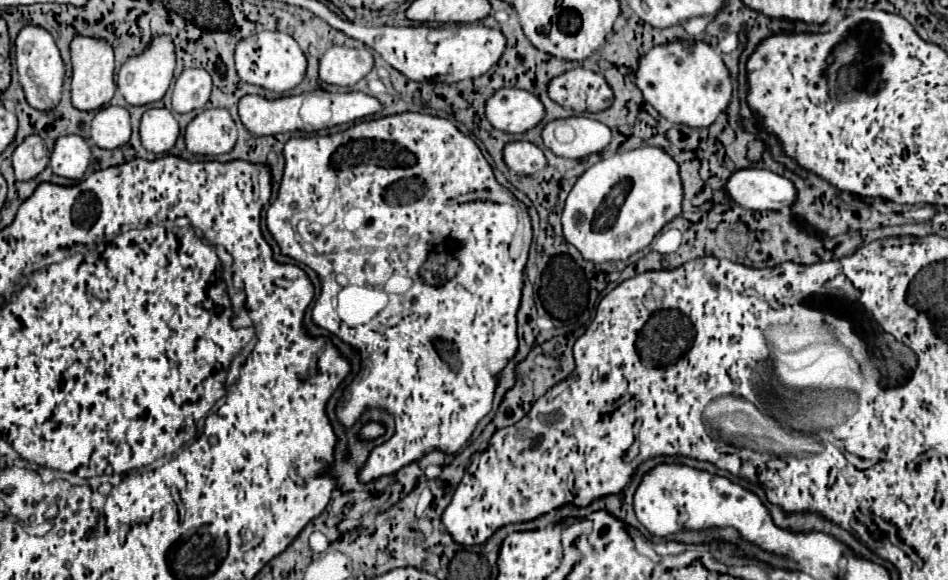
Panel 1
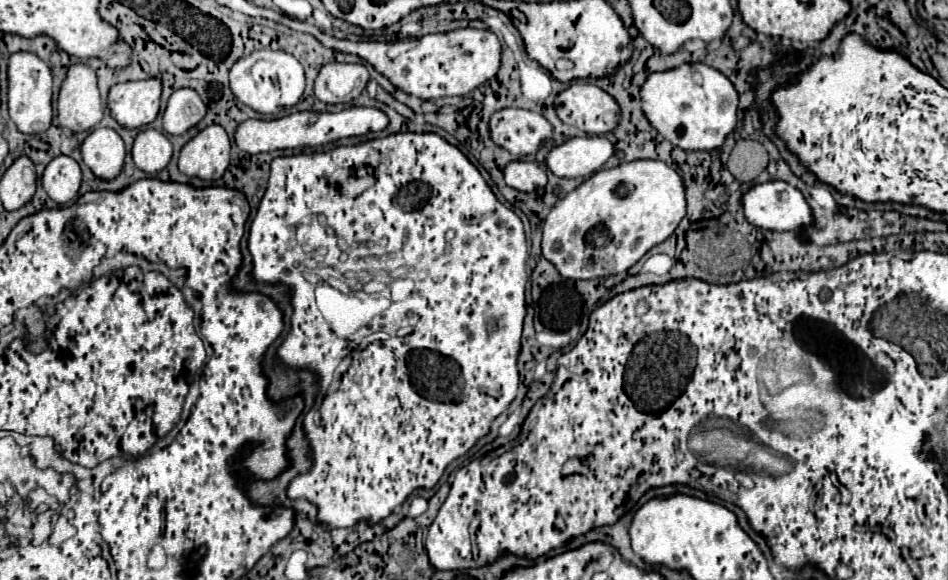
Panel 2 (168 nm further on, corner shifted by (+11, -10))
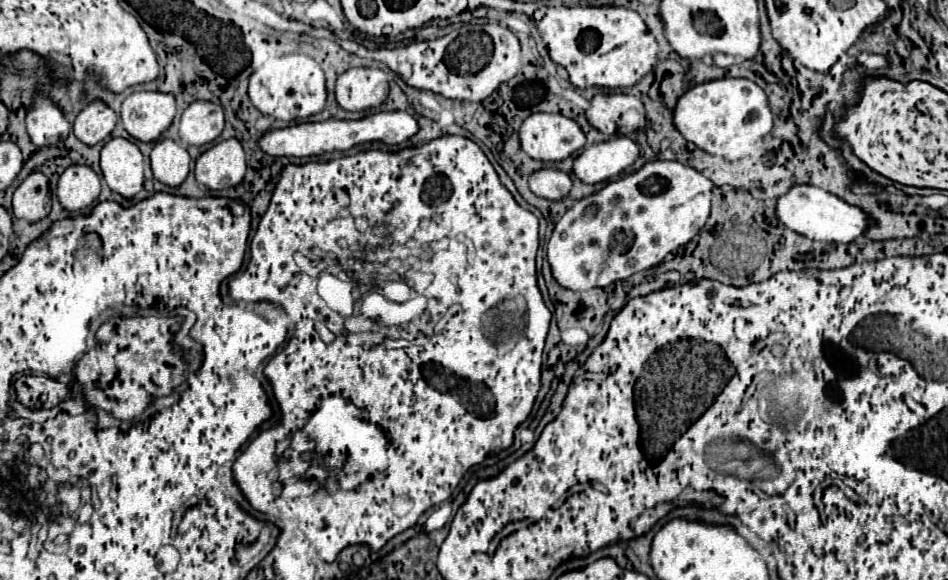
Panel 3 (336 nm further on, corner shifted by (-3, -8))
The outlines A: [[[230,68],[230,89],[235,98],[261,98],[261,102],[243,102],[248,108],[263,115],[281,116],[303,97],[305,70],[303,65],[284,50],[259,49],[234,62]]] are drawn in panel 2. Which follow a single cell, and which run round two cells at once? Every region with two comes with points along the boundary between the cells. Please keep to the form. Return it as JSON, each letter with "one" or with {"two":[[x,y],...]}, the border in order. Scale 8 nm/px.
{"A":"one"}

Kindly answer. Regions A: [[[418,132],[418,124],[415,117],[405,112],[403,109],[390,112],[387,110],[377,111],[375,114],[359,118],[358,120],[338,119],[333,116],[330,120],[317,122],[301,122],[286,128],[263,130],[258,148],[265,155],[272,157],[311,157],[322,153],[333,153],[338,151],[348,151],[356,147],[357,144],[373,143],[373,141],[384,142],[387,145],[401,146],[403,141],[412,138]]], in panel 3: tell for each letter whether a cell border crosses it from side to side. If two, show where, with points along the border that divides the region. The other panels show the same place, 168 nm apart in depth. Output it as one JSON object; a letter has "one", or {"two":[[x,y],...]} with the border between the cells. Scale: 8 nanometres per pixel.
{"A":"one"}

